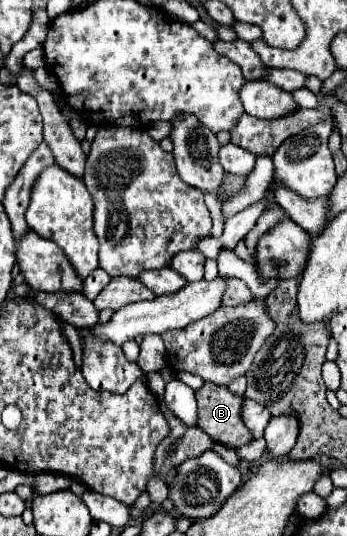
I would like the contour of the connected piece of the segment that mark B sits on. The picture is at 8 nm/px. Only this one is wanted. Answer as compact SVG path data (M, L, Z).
M204 383L196 391L198 401L198 427L206 431L212 441L238 449L252 441L252 433L242 421L244 395L228 391L228 387L216 383Z

